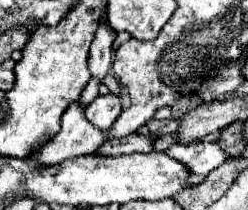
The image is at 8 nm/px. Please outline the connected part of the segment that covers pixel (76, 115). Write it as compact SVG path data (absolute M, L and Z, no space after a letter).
M73 101L61 117L61 131L53 137L53 141L43 145L33 159L41 165L57 165L71 157L95 153L105 141L109 141L105 131L89 125L89 121L85 121L85 107L81 101Z

